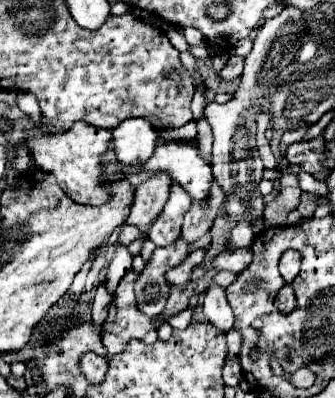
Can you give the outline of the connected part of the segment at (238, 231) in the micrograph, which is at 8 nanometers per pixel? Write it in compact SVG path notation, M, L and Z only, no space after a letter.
M240 221L231 230L228 243L234 249L245 248L251 246L253 238L250 225L246 221Z

